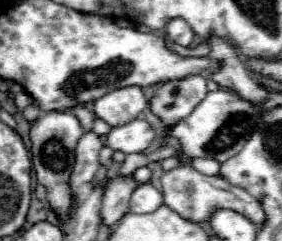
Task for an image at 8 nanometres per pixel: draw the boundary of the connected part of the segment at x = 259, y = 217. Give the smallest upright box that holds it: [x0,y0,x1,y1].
[161,165,265,225]

